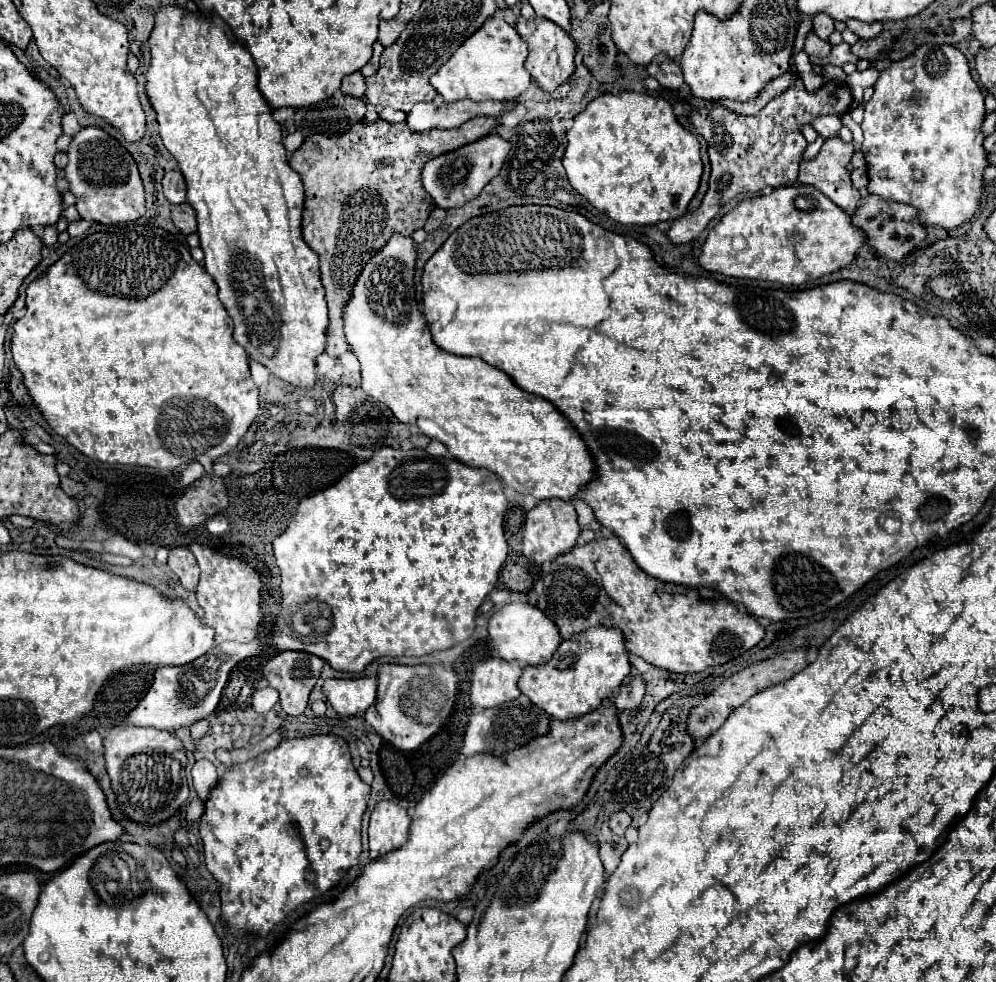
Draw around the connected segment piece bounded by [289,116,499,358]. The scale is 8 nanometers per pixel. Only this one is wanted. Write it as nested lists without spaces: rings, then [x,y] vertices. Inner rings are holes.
[[[479,116],[463,124],[463,128],[431,128],[425,132],[411,132],[405,122],[357,122],[347,134],[337,138],[311,136],[299,150],[293,152],[289,164],[301,176],[305,186],[307,212],[303,212],[303,238],[319,256],[321,284],[329,306],[325,344],[325,352],[329,356],[339,358],[349,350],[343,332],[343,308],[353,294],[353,286],[365,264],[389,242],[395,232],[411,236],[415,230],[425,226],[429,214],[435,210],[433,198],[421,184],[421,170],[425,162],[489,136],[497,124],[497,118]]]

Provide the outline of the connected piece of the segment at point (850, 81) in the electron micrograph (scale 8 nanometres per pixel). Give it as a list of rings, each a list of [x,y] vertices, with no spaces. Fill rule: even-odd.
[[[867,68],[863,72],[855,70],[851,76],[847,76],[847,86],[851,86],[851,94],[859,104],[863,100],[863,90],[873,86],[877,82],[877,78],[879,78],[879,70],[877,68]]]

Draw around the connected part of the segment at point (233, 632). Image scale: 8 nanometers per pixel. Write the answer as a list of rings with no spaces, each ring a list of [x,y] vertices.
[[[191,542],[187,548],[193,552],[201,568],[201,578],[195,596],[205,612],[205,624],[215,630],[215,642],[217,644],[225,640],[251,642],[259,634],[259,626],[263,622],[263,614],[261,614],[263,582],[259,578],[259,572],[241,558],[221,556],[217,550],[205,544]]]

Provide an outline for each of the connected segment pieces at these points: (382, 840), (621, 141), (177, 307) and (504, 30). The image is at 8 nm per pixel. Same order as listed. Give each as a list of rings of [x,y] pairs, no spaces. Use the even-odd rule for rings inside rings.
[[[382,800],[371,812],[369,820],[369,856],[371,860],[397,850],[407,842],[411,818],[407,810],[394,800]]]
[[[621,92],[619,96],[603,94],[589,102],[587,108],[575,116],[567,132],[563,166],[569,184],[599,212],[605,212],[621,224],[657,224],[683,216],[703,174],[699,140],[677,122],[669,100],[637,92]]]
[[[119,226],[107,232],[95,232],[81,240],[77,246],[73,246],[67,254],[63,254],[53,266],[47,268],[43,276],[33,280],[27,288],[27,294],[27,314],[19,318],[13,326],[13,362],[23,374],[23,384],[47,424],[85,456],[107,464],[147,468],[177,468],[195,460],[209,470],[219,456],[231,452],[239,444],[243,434],[249,430],[253,418],[257,416],[259,390],[251,380],[249,362],[243,346],[233,340],[233,324],[221,300],[217,298],[215,282],[203,270],[203,266],[191,258],[189,248],[173,234],[155,226]]]
[[[489,18],[487,24],[483,24],[473,36],[469,36],[469,40],[463,42],[463,46],[459,46],[451,60],[447,60],[447,64],[443,64],[443,68],[439,68],[435,76],[431,76],[431,84],[447,104],[457,100],[515,100],[531,84],[531,76],[523,68],[527,54],[527,44],[521,40],[521,36],[511,24],[507,24],[501,18]]]

